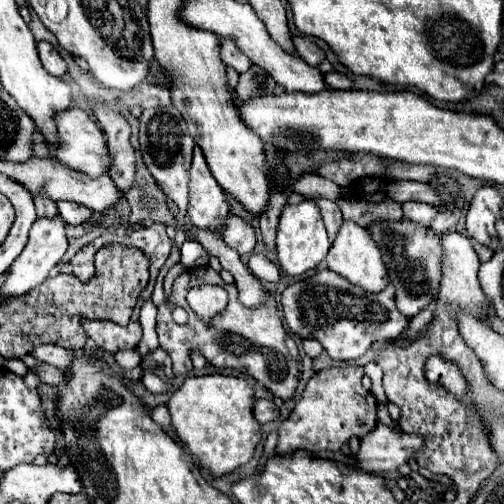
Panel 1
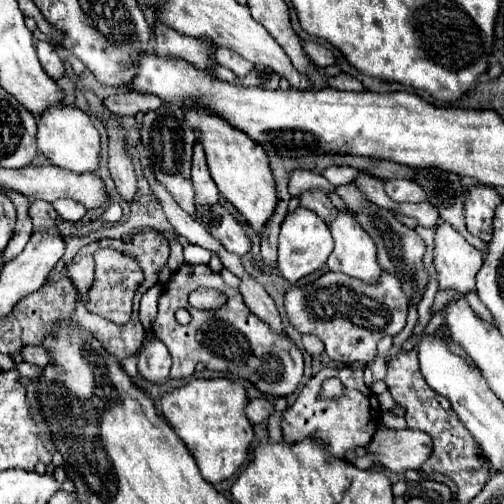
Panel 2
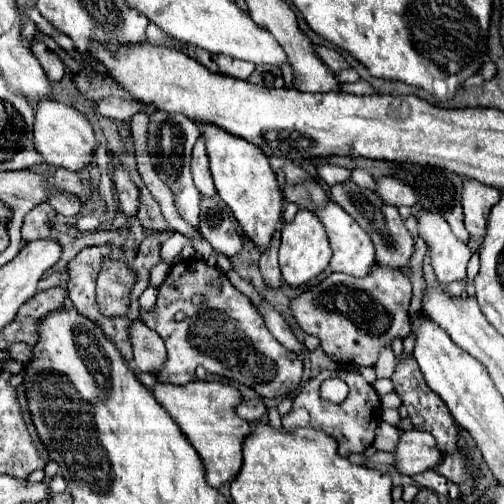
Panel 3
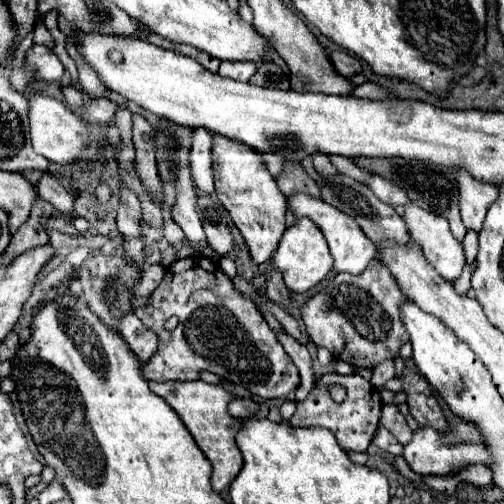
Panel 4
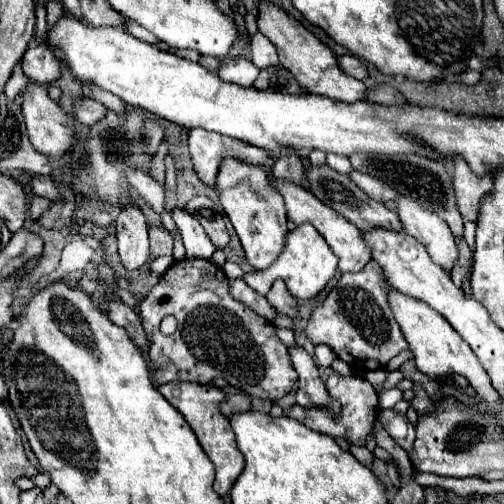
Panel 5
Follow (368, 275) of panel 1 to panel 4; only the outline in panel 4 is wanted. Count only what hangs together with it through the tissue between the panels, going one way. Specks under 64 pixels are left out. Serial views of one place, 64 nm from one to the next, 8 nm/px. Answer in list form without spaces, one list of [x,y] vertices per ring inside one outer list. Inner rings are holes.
[[[294,194],[292,198],[288,198],[288,206],[294,210],[296,218],[302,218],[302,216],[312,218],[318,224],[318,228],[324,232],[324,238],[330,246],[330,254],[334,258],[336,272],[362,274],[366,270],[366,266],[370,264],[370,260],[376,258],[376,246],[366,238],[366,234],[360,230],[356,220],[352,220],[352,216],[340,212],[338,208],[334,208],[322,200],[314,200],[312,196],[308,198],[308,194]]]

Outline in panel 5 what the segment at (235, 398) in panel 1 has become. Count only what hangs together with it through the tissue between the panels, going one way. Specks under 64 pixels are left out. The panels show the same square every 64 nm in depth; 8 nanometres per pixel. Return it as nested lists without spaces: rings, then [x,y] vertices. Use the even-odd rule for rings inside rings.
[[[168,382],[158,386],[160,394],[184,416],[192,432],[196,434],[200,446],[216,466],[216,480],[214,480],[214,490],[220,496],[226,496],[234,484],[234,480],[240,476],[244,470],[244,456],[236,448],[234,442],[234,432],[230,426],[230,418],[220,412],[220,400],[226,400],[226,394],[212,386],[212,384],[198,384],[198,382]]]

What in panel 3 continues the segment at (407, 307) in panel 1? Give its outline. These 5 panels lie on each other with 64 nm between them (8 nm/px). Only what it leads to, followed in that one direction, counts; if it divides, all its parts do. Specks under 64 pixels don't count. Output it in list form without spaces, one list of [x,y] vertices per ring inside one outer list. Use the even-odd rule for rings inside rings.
[[[352,180],[348,182],[342,182],[342,184],[336,184],[330,188],[332,192],[332,200],[336,204],[340,204],[354,220],[358,220],[358,224],[370,234],[372,242],[374,242],[374,248],[376,248],[376,262],[382,264],[382,266],[390,266],[390,268],[396,268],[400,272],[404,272],[404,268],[408,268],[410,264],[410,258],[414,254],[414,236],[406,230],[404,226],[404,220],[400,218],[398,210],[394,206],[386,206],[382,204],[372,192],[352,184]]]

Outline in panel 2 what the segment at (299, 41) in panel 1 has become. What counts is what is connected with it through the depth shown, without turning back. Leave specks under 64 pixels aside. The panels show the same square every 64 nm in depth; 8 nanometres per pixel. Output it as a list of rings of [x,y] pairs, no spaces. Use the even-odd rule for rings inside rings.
[[[304,40],[302,46],[304,46],[304,54],[306,54],[318,68],[324,68],[324,66],[328,66],[328,64],[334,64],[332,50],[328,50],[326,46],[316,44],[316,42],[312,42],[312,40]]]

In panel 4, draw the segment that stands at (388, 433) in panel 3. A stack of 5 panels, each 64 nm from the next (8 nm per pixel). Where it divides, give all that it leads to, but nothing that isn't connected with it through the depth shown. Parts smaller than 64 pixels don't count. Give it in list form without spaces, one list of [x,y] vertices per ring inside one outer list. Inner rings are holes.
[[[384,426],[378,428],[378,432],[376,432],[376,436],[374,436],[372,442],[376,444],[376,448],[378,448],[380,452],[402,454],[402,444],[400,444],[400,442],[396,440],[396,436],[394,436],[388,428],[384,428]]]

